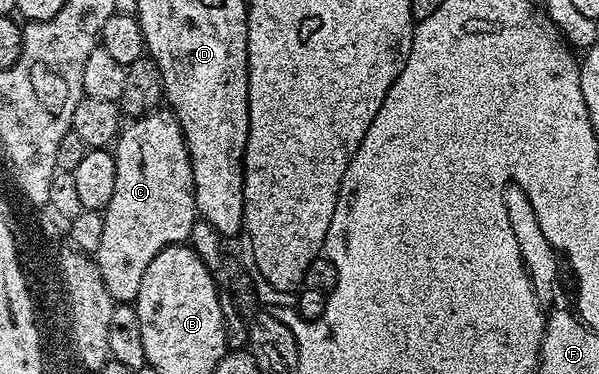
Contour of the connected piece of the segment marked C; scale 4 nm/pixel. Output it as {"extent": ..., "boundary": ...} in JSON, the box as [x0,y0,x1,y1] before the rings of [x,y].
{"extent":[94,111,198,302],"boundary":[[[170,111],[147,112],[125,124],[114,142],[114,195],[103,210],[102,241],[94,260],[113,302],[135,302],[146,267],[166,247],[187,242],[198,220],[192,164],[184,136]]]}

